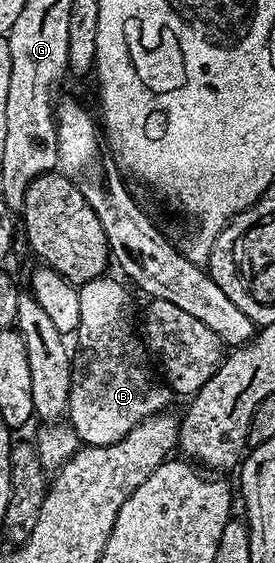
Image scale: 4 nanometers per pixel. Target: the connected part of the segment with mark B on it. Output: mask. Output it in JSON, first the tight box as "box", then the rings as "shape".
{"box":[66,275,170,445],"shape":[[[105,275],[79,286],[80,325],[74,337],[80,340],[84,362],[72,374],[66,421],[84,445],[118,443],[138,423],[169,408],[170,390],[148,366],[150,353],[138,332],[138,313],[132,310],[129,286],[120,281]]]}

